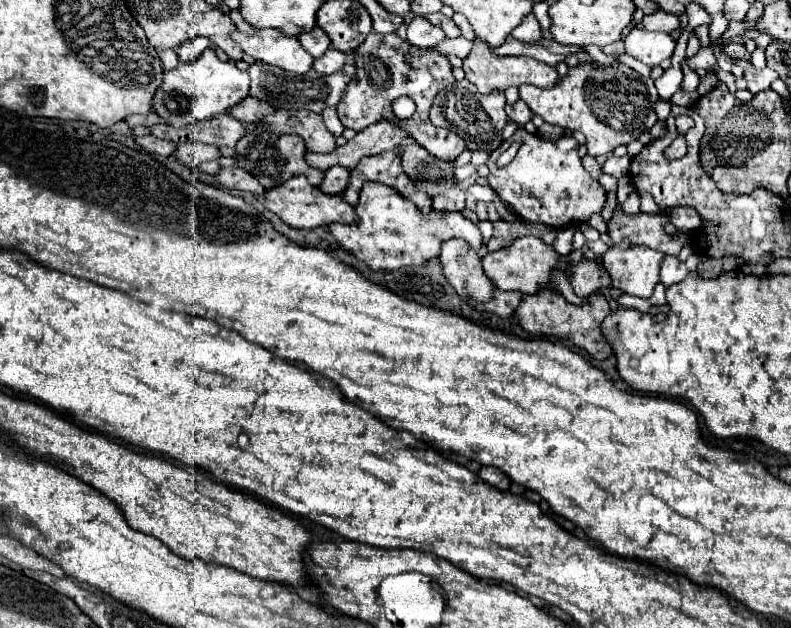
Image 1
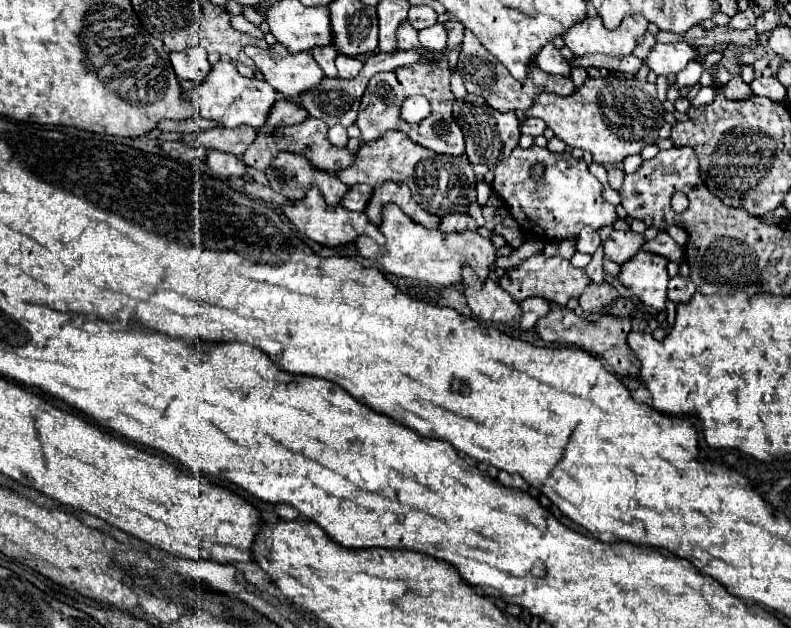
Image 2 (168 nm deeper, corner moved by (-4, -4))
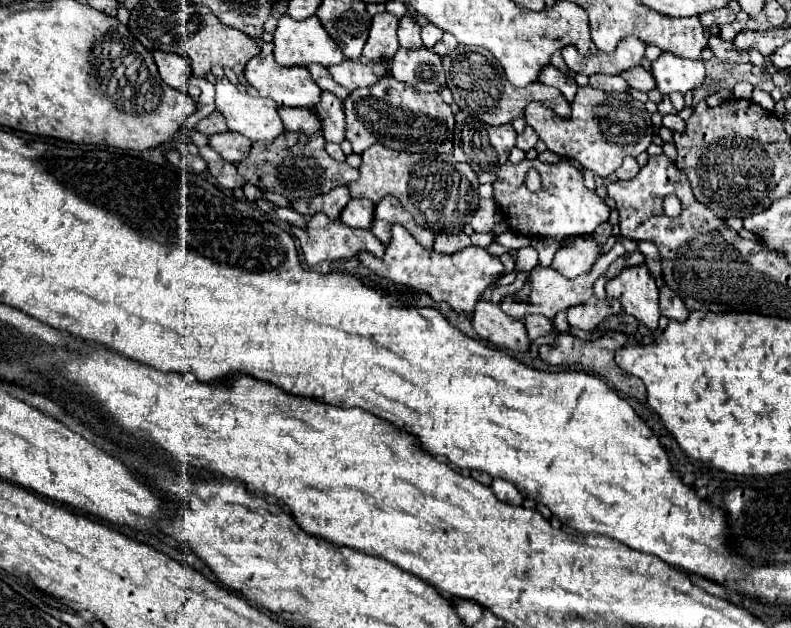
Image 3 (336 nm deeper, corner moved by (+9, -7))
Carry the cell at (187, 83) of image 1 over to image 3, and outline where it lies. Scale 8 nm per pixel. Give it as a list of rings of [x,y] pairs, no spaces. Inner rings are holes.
[[[216,78],[216,112],[220,112],[228,124],[228,130],[240,132],[242,136],[254,140],[274,140],[274,136],[280,136],[284,130],[282,120],[276,112],[276,104],[270,98],[262,98],[262,96],[250,96],[248,92],[240,90],[238,86],[234,86],[228,78]]]

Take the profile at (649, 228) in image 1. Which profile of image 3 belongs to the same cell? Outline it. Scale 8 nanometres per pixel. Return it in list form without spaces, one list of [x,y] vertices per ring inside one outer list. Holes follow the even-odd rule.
[[[578,236],[556,252],[552,268],[566,278],[576,278],[580,274],[590,272],[600,256],[602,246],[592,236]]]

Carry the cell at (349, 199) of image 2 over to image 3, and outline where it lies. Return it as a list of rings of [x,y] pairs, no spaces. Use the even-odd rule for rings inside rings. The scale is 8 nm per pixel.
[[[352,198],[340,214],[340,220],[352,228],[370,228],[374,204],[364,198]]]

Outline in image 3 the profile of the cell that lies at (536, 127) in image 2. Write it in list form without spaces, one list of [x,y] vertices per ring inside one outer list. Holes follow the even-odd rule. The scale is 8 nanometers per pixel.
[[[526,126],[524,132],[518,134],[518,138],[516,138],[516,146],[522,148],[522,150],[526,150],[526,152],[528,152],[530,148],[534,148],[536,142],[538,142],[538,134],[536,134],[534,128],[530,128],[530,126]]]

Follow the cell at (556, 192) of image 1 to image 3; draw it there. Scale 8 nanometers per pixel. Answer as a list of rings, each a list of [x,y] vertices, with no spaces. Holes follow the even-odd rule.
[[[524,158],[520,164],[506,162],[496,170],[494,186],[494,202],[506,212],[506,222],[512,230],[524,236],[552,238],[562,242],[572,236],[586,236],[596,230],[598,224],[608,220],[610,208],[604,200],[584,186],[582,174],[568,162],[544,164],[538,158]],[[528,168],[536,168],[542,176],[542,188],[538,192],[530,192],[524,186],[524,174]]]

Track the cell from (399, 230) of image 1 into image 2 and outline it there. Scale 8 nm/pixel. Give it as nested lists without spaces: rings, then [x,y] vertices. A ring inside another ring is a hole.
[[[387,205],[383,209],[383,223],[379,231],[385,235],[385,243],[377,245],[369,237],[359,237],[357,247],[359,253],[371,261],[377,261],[379,267],[385,269],[385,273],[407,277],[407,279],[421,279],[435,285],[455,285],[461,283],[461,267],[469,265],[481,281],[489,277],[489,267],[495,263],[495,247],[491,239],[481,237],[475,231],[463,231],[463,233],[443,233],[439,229],[431,231],[423,225],[417,225],[411,221],[397,205]]]

